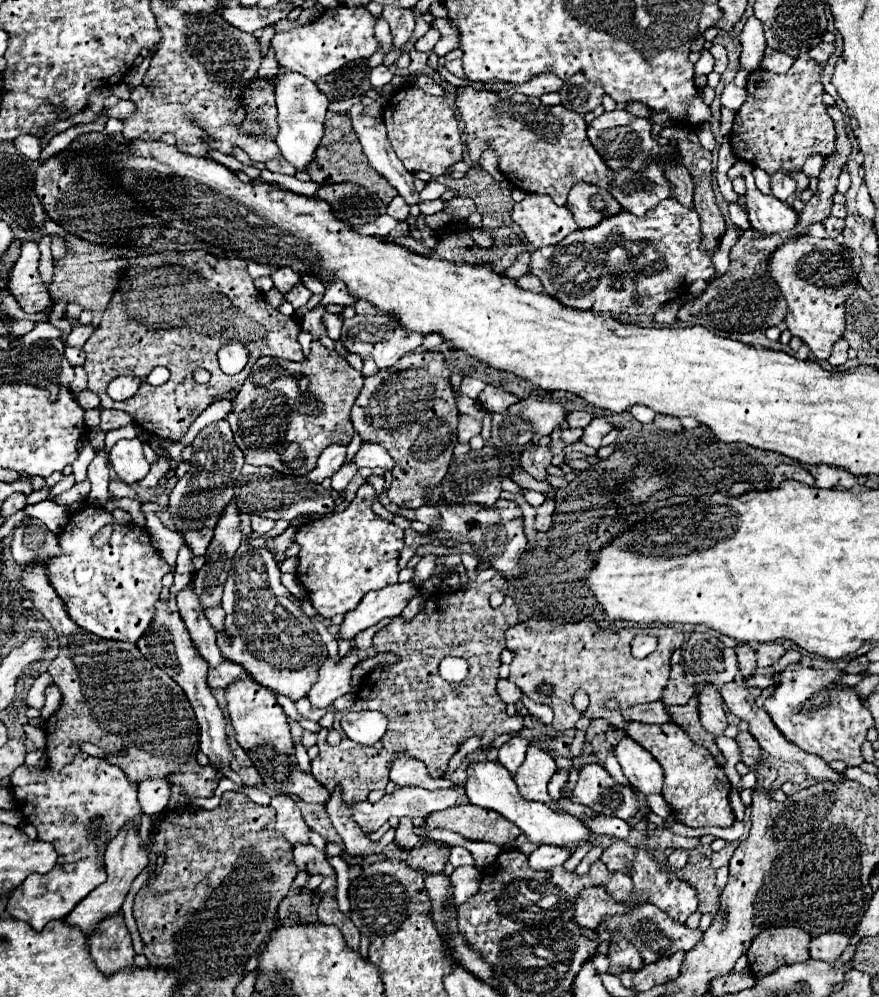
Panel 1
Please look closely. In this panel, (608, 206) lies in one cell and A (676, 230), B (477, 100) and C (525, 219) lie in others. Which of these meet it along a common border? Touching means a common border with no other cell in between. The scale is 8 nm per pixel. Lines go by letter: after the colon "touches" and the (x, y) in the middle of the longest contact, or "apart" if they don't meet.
A: touches (601, 220)
B: touches (583, 182)
C: touches (572, 215)

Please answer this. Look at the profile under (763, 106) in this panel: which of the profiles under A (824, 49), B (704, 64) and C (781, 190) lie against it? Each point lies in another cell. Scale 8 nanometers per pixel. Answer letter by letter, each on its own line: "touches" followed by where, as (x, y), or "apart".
A: touches (816, 61)
B: apart
C: touches (779, 171)

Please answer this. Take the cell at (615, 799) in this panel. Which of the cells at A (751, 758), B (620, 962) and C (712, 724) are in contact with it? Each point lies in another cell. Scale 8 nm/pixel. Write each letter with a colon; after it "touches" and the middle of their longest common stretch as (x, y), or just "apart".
A: apart
B: apart
C: apart

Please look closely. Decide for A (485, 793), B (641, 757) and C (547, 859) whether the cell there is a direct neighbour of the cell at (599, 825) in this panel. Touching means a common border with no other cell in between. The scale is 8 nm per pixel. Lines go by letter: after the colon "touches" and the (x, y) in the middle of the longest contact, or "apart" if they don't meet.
A: touches (590, 827)
B: apart
C: apart

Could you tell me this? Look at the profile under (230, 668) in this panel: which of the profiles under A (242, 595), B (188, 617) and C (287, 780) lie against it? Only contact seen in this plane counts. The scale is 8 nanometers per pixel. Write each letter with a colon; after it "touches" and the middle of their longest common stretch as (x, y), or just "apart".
A: touches (239, 665)
B: touches (217, 664)
C: touches (235, 681)

